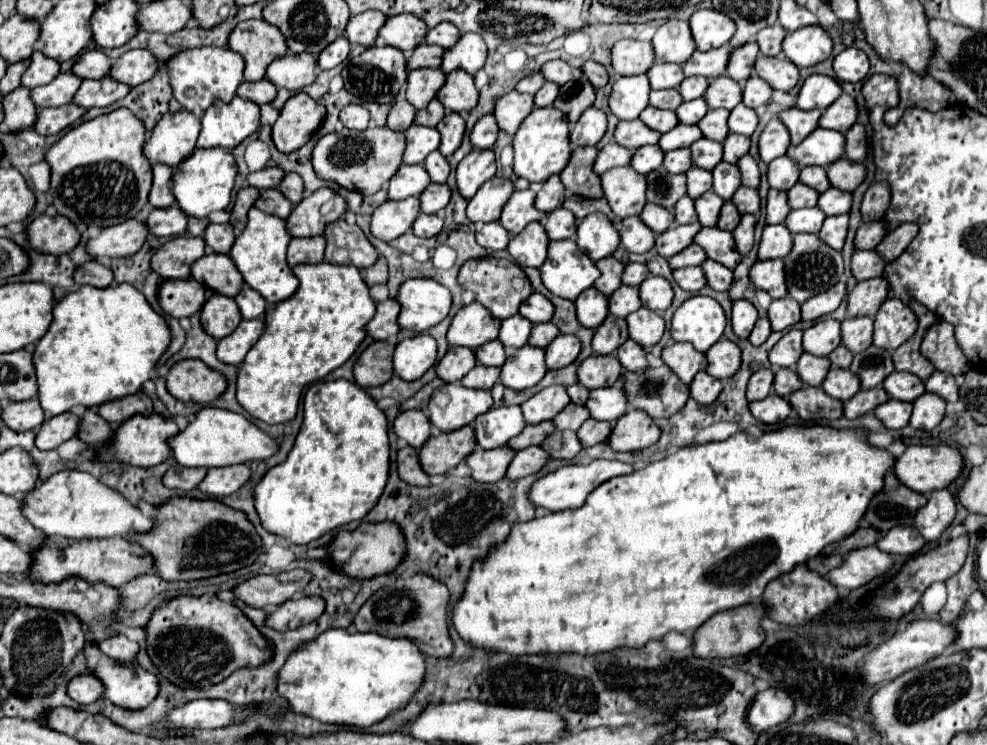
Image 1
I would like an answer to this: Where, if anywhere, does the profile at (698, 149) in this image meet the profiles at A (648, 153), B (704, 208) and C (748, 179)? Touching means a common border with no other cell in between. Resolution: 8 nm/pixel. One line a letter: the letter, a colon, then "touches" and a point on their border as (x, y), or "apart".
A: apart
B: apart
C: apart

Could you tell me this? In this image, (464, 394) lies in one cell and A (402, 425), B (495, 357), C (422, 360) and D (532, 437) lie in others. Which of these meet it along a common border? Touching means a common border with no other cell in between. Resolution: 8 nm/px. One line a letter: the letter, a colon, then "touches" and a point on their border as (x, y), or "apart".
A: touches (430, 421)
B: apart
C: apart
D: apart

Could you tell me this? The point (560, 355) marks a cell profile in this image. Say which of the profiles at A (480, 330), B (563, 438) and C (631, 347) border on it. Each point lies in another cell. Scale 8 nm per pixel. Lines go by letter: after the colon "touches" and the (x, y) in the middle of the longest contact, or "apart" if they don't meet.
A: apart
B: apart
C: apart

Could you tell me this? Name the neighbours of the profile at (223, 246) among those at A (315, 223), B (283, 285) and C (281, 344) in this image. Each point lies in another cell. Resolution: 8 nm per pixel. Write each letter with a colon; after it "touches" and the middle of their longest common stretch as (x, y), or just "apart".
A: apart
B: touches (232, 244)
C: apart

